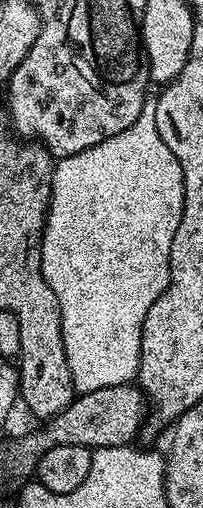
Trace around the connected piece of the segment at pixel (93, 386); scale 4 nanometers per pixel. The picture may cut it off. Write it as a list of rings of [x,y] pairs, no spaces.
[[[147,100],[143,104],[140,116],[132,124],[128,124],[128,128],[124,128],[124,132],[120,132],[84,152],[76,152],[72,156],[55,161],[54,175],[50,177],[50,210],[46,214],[46,227],[42,233],[42,275],[52,288],[52,292],[56,292],[56,300],[60,304],[64,348],[68,356],[68,368],[72,372],[72,384],[78,394],[94,392],[99,388],[125,386],[137,379],[144,316],[148,316],[148,308],[152,308],[152,304],[156,304],[156,300],[166,291],[170,283],[172,236],[176,236],[176,228],[180,228],[180,216],[183,208],[182,169],[172,148],[168,148],[168,144],[164,144],[164,140],[160,140],[160,132],[156,128],[156,108],[153,101]]]

